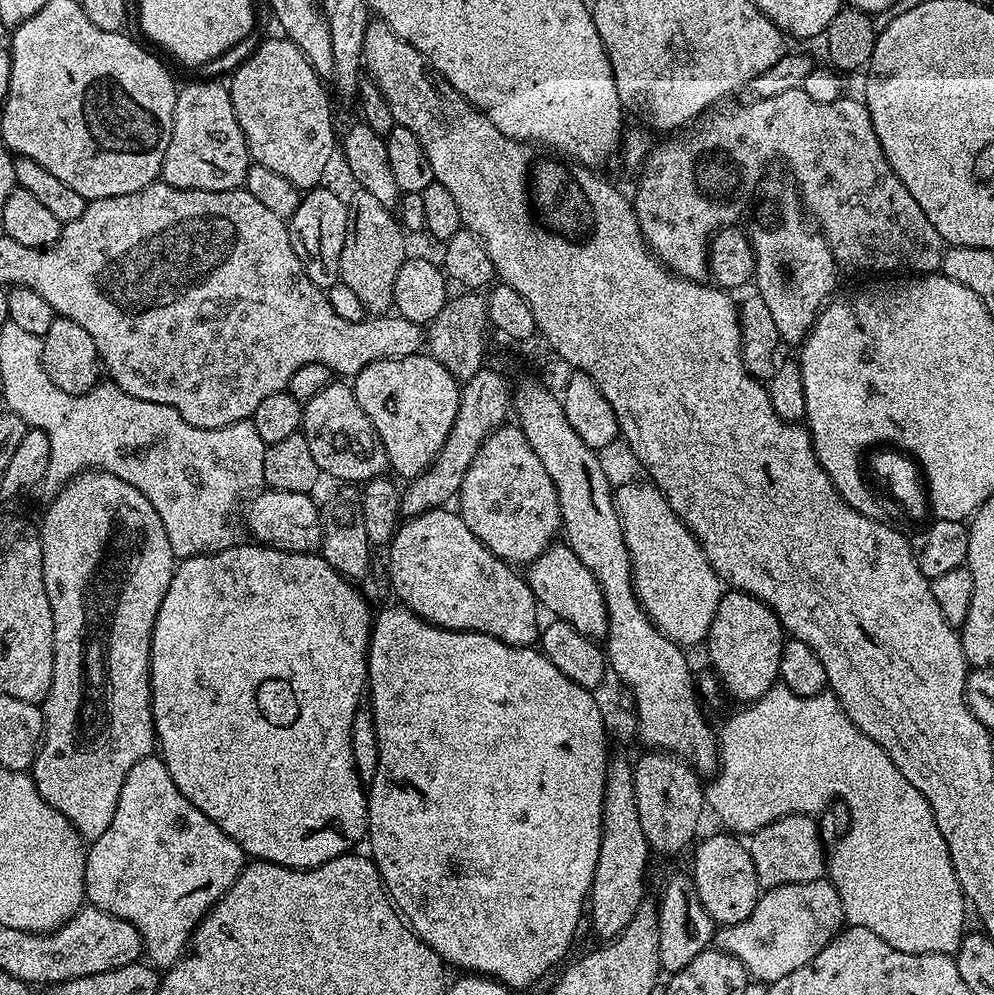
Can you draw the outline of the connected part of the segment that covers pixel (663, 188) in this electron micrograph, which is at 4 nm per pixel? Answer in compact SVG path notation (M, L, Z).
M803 88L786 90L786 94L752 98L749 104L721 107L716 110L721 112L713 111L688 130L693 132L685 131L680 134L685 136L668 140L661 148L653 147L638 172L640 185L634 195L634 207L640 233L656 259L685 280L699 281L700 276L705 277L708 272L708 245L713 235L739 221L737 219L745 212L758 182L764 176L764 167L771 160L785 160L800 183L798 196L807 215L824 233L841 269L892 272L905 264L912 274L935 273L944 261L944 239L934 226L930 226L930 218L922 214L922 206L914 202L910 190L902 186L902 178L898 178L890 162L886 162L878 134L874 134L868 105L860 98L848 99L814 102Z

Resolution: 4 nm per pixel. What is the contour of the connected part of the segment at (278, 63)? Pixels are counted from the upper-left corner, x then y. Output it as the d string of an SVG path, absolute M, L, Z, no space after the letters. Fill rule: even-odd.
M264 40L252 52L252 57L232 76L228 93L238 118L238 126L248 143L248 155L253 161L274 174L294 182L301 190L311 190L321 183L324 171L332 160L332 151L338 148L338 132L332 129L332 104L328 101L329 89L322 85L322 77L310 66L306 54L298 50L293 40Z

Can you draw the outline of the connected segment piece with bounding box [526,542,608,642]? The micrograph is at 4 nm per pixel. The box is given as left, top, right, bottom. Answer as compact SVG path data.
M554 542L533 564L527 565L526 579L541 609L549 608L553 617L570 622L570 626L574 626L576 630L592 640L600 642L607 637L608 611L606 598L602 598L602 586L598 586L596 576L590 570L586 570L586 566L582 566L578 554L574 554L574 550L570 550L567 543Z

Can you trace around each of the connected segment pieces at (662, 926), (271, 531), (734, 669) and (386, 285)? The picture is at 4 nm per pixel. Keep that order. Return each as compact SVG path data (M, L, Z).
M687 875L672 876L664 893L658 896L658 954L660 967L665 973L681 972L698 954L702 954L710 947L714 940L714 921L706 906L696 893L694 882Z
M273 488L257 491L247 501L248 509L247 504L243 509L247 535L265 548L277 548L283 552L315 553L321 547L324 535L320 525L320 508L312 499L307 492L294 494Z
M725 591L718 602L706 641L711 671L723 691L725 688L739 702L762 698L762 694L779 681L785 639L786 633L779 618L763 602L745 592Z
M356 190L352 200L350 196L347 201L347 206L348 229L340 263L340 283L350 286L350 290L358 294L365 313L387 313L392 308L394 278L398 278L398 270L402 270L406 259L406 233L400 227L393 209L382 206L382 202L377 202L371 194L366 194L363 190Z

